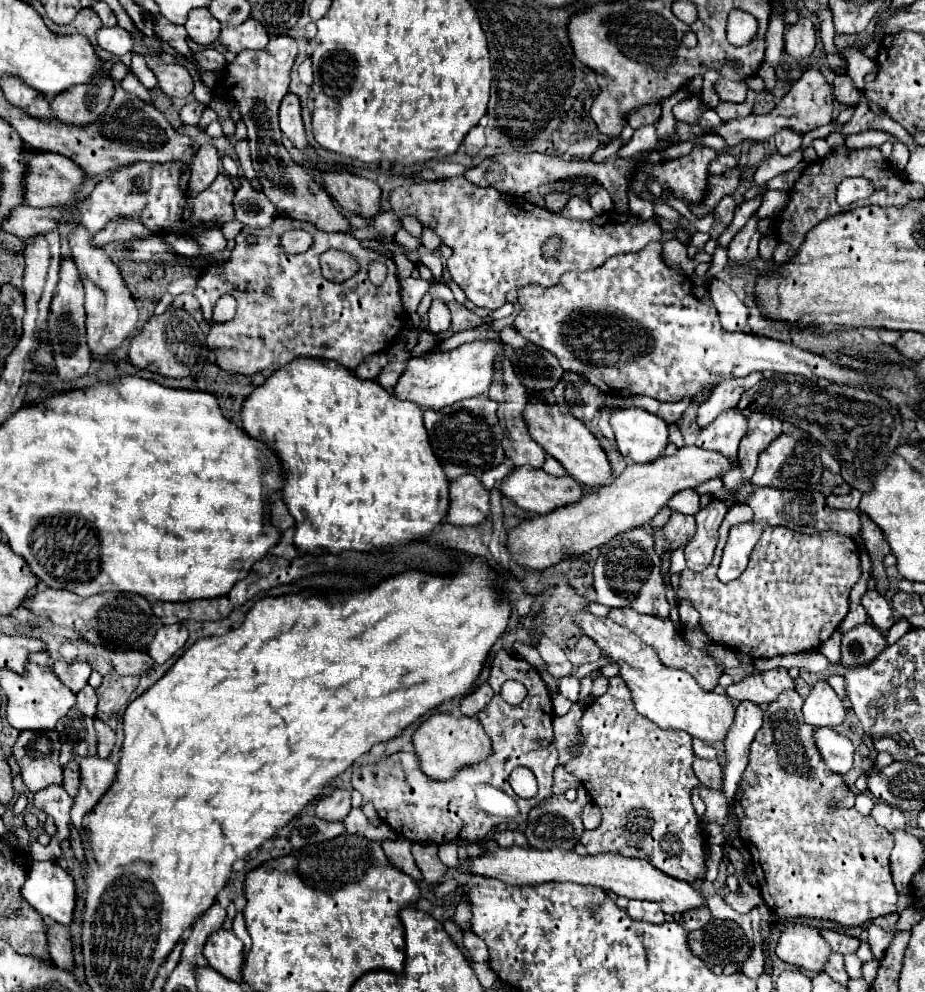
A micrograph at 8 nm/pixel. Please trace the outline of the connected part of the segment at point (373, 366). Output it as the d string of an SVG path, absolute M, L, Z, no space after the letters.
M380 352L380 354L372 354L372 356L366 356L356 368L356 376L360 376L360 380L374 380L380 370L390 362L390 356L386 352Z

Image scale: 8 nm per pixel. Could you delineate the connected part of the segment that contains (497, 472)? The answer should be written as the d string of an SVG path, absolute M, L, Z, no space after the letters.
M506 460L504 464L500 464L500 466L496 466L496 468L488 470L488 472L484 472L484 474L482 474L484 486L486 486L488 490L492 490L492 486L500 484L500 480L502 480L504 476L508 476L510 470L512 470L512 460Z

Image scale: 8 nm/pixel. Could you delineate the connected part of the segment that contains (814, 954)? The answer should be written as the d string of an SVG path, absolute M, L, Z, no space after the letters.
M788 924L776 942L776 956L804 970L822 972L832 948L822 940L816 928L804 924Z

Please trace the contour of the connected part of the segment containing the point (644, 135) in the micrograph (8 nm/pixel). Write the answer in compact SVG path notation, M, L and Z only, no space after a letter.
M640 126L638 130L634 130L632 140L618 150L618 156L620 158L632 158L636 154L652 150L656 146L656 142L658 142L656 128L654 126Z

